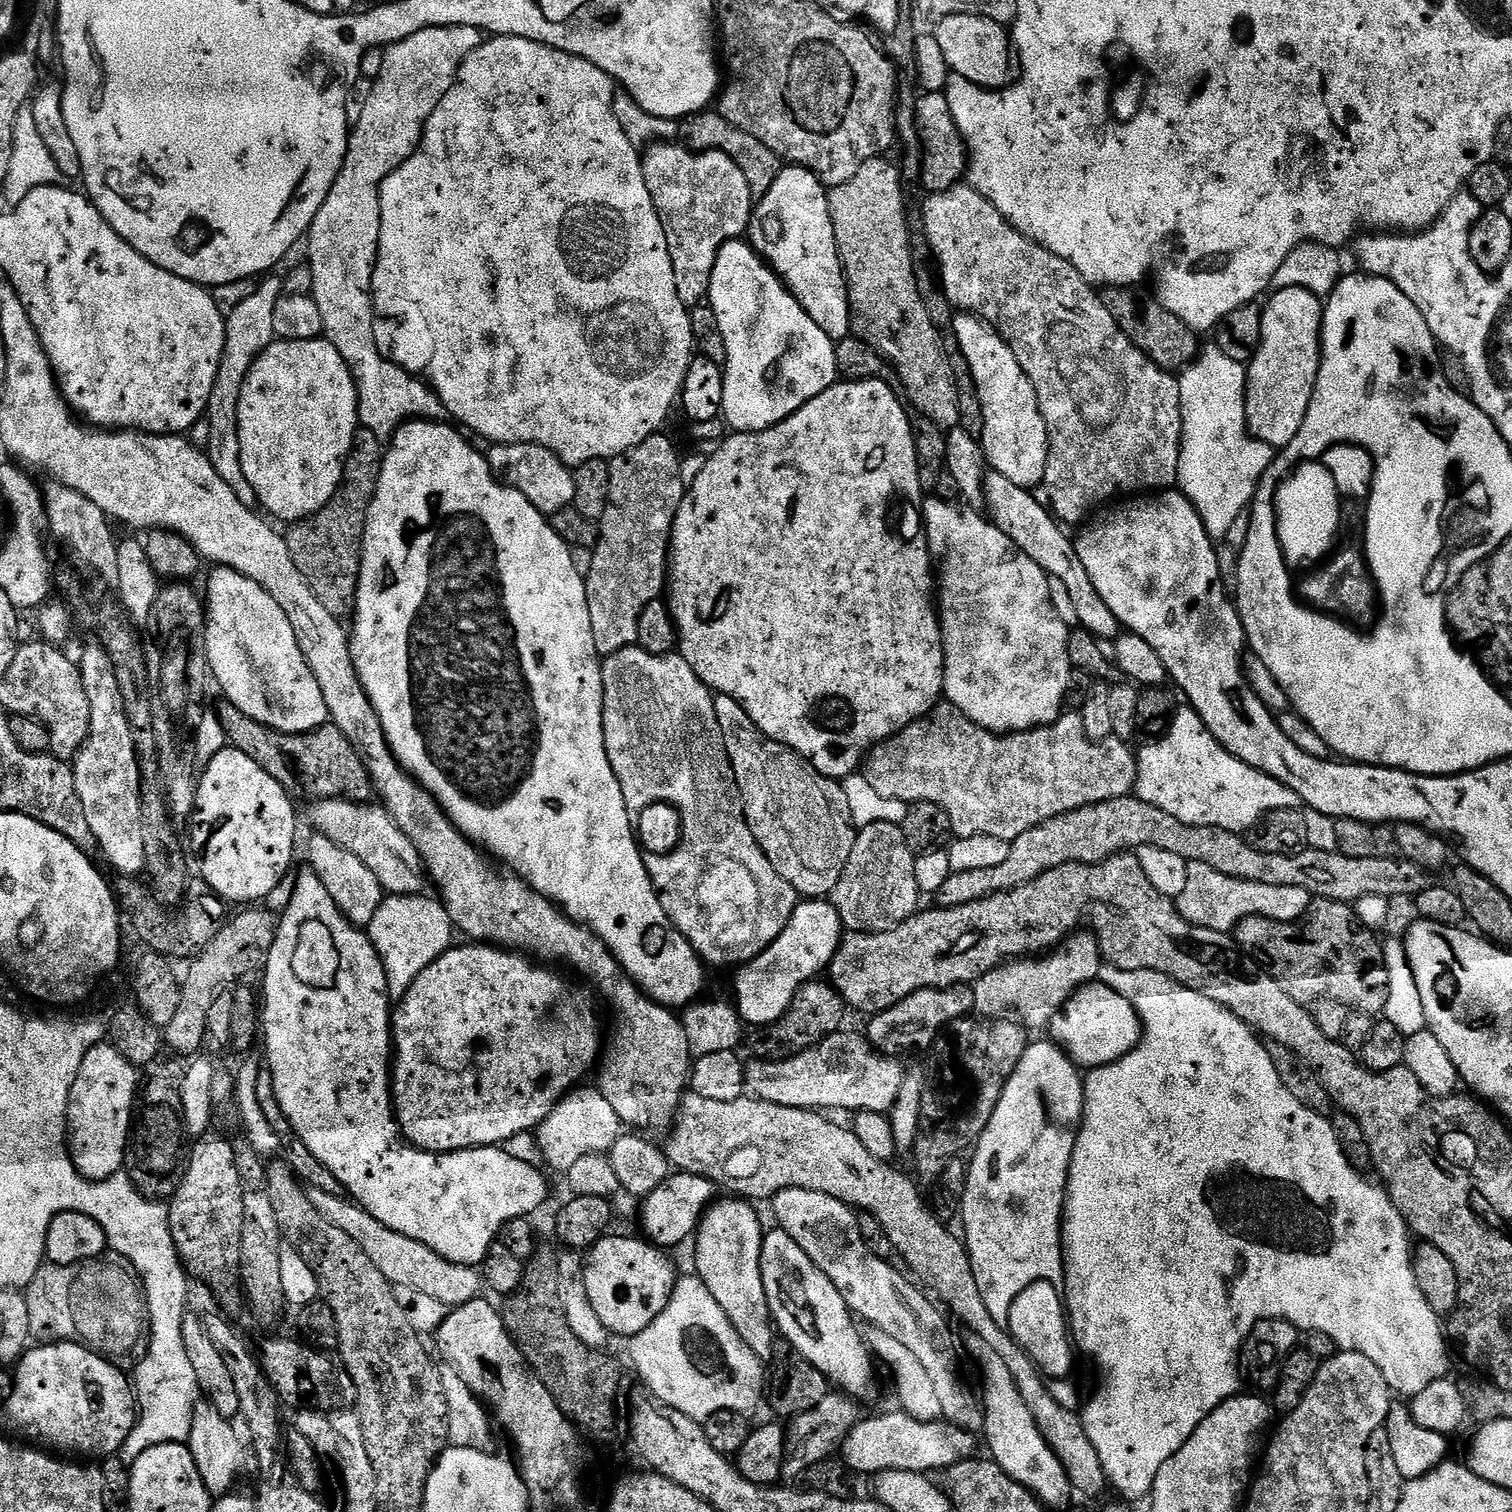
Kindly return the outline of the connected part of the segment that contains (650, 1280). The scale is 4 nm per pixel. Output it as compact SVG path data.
M605 1235L586 1256L584 1290L598 1318L612 1334L632 1336L645 1331L663 1312L678 1279L665 1253L647 1239Z

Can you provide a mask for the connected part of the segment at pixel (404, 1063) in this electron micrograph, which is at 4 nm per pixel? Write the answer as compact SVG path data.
M468 942L465 945L465 948L449 948L429 968L422 970L422 974L418 974L415 982L408 987L408 991L397 1003L401 1004L395 1005L392 1013L394 1059L390 1064L390 1079L396 1122L400 1125L405 1141L411 1147L421 1148L424 1152L460 1152L464 1148L490 1148L503 1145L503 1140L520 1136L531 1128L532 1131L539 1129L541 1122L560 1105L560 1101L581 1083L580 1076L586 1075L592 1067L597 1067L601 1059L600 1047L604 1044L604 1028L600 1025L600 1012L596 1009L597 993L591 987L583 983L567 984L558 973L548 969L551 967L541 966L515 950L505 950L487 942Z

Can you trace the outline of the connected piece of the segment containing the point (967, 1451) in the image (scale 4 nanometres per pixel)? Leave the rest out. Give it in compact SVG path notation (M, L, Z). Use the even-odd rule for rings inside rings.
M896 1410L896 1412L886 1413L885 1416L872 1416L869 1420L864 1418L856 1423L850 1430L848 1437L844 1439L842 1460L853 1473L869 1472L869 1474L875 1474L886 1470L910 1470L911 1472L936 1474L932 1472L938 1471L939 1468L947 1470L952 1465L969 1459L975 1453L972 1452L976 1448L975 1438L977 1437L971 1431L964 1431L963 1428L954 1424L940 1420L919 1421L918 1418L908 1416L903 1410Z

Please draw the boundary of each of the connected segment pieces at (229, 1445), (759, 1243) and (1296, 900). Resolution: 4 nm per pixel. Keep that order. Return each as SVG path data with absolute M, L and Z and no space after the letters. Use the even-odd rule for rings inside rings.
M197 1407L192 1422L192 1432L187 1440L188 1449L194 1464L198 1467L199 1477L202 1478L209 1495L219 1498L231 1493L231 1488L242 1473L253 1472L257 1469L255 1448L249 1435L240 1438L237 1430L229 1419L221 1417L211 1407Z
M743 1198L724 1199L728 1200L717 1199L700 1217L694 1233L695 1271L729 1316L746 1346L754 1350L761 1362L769 1362L776 1356L776 1336L772 1333L774 1317L768 1305L760 1269L765 1229L760 1228L760 1216L749 1201Z
M1202 862L1188 865L1186 890L1175 897L1176 909L1194 928L1209 928L1231 933L1246 918L1265 916L1271 920L1297 920L1311 906L1313 895L1298 886L1266 886L1262 882L1250 882L1218 874L1214 866Z

